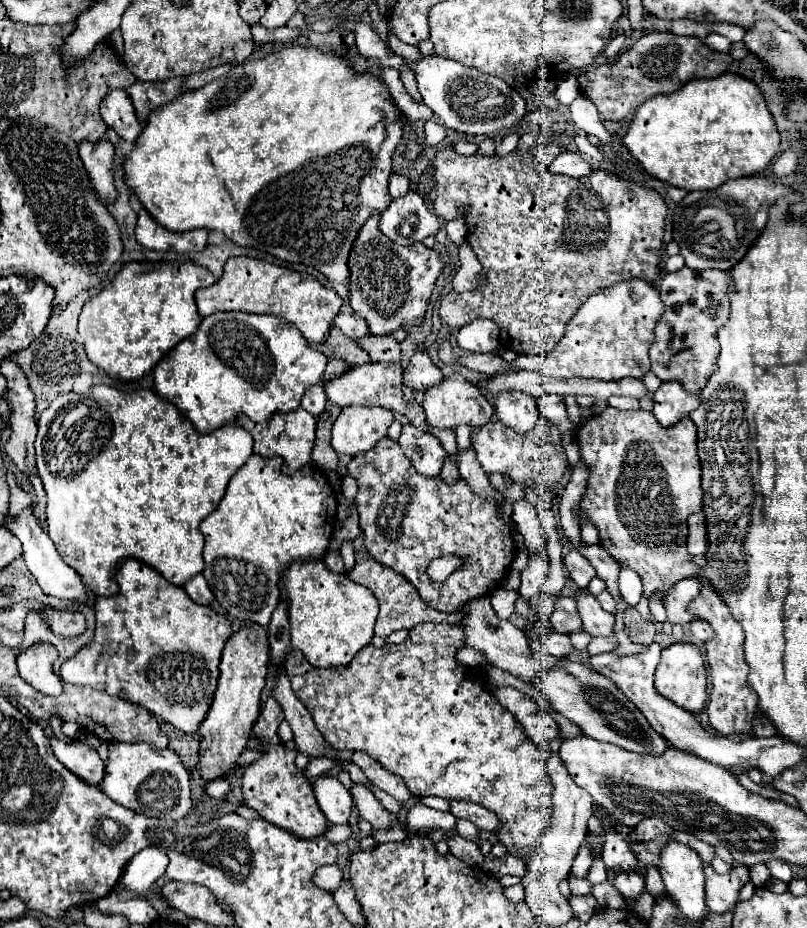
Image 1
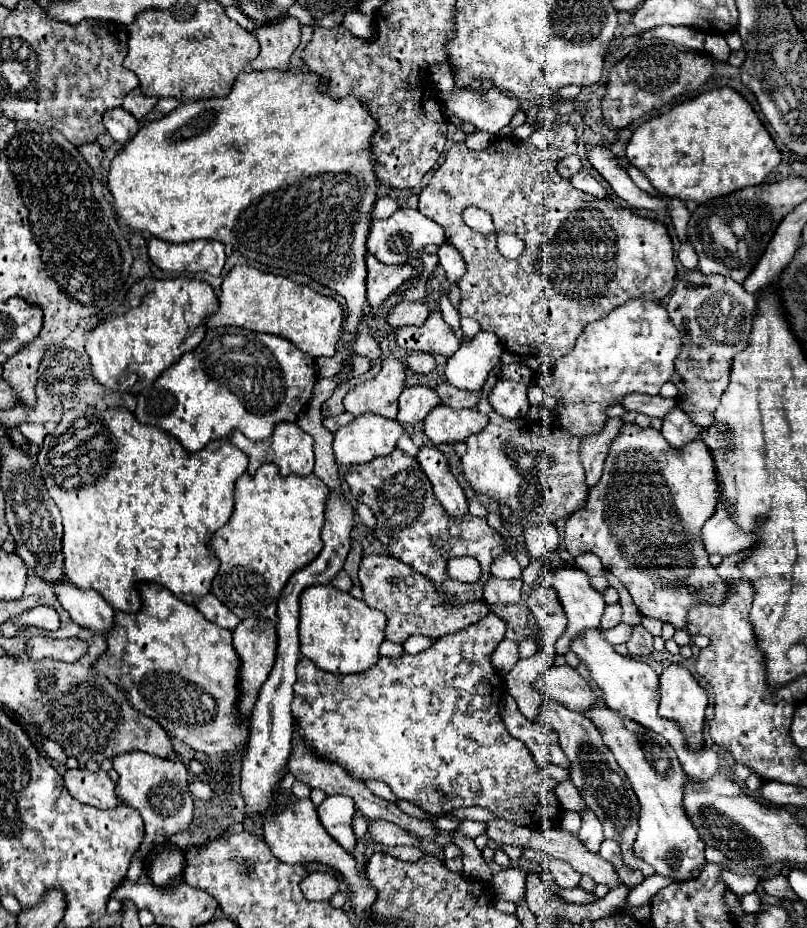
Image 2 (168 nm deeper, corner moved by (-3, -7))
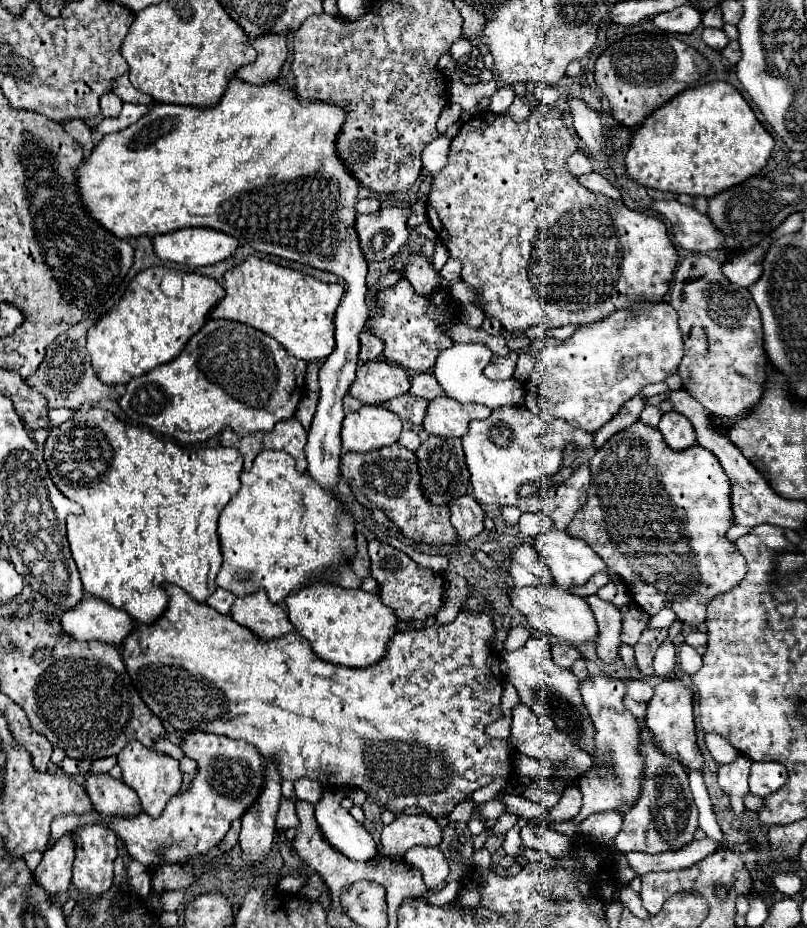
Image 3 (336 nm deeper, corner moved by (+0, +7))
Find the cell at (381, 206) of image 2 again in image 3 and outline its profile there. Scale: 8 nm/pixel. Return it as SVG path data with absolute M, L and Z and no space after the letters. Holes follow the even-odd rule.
M366 198L356 202L356 214L368 214L368 212L376 212L380 208L380 202L376 198Z

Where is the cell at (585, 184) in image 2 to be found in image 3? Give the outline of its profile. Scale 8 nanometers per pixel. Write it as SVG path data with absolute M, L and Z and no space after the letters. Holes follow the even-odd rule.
M592 172L592 174L582 174L582 176L578 178L578 182L580 182L584 188L588 188L588 190L592 190L592 192L598 192L598 194L604 194L604 196L608 196L608 198L614 198L614 200L620 200L620 198L622 198L620 192L618 192L618 188L614 188L604 176L600 176L600 174L596 174L596 172Z

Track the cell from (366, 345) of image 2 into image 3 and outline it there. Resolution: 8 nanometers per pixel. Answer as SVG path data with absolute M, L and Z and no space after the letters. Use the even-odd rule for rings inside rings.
M370 332L360 334L360 360L362 362L370 362L370 360L380 358L382 350L384 350L384 342L380 338L376 338Z

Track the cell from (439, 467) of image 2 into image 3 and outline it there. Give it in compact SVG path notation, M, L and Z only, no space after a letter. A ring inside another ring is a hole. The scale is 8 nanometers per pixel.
M460 496L454 498L450 504L452 512L452 526L458 532L460 542L474 540L484 530L484 512L480 504L472 496Z

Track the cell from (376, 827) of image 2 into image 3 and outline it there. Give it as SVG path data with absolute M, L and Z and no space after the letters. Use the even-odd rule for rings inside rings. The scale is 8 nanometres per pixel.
M422 814L422 816L398 816L392 824L384 826L380 838L380 852L386 856L404 856L408 848L424 844L424 846L440 846L442 828L440 824Z

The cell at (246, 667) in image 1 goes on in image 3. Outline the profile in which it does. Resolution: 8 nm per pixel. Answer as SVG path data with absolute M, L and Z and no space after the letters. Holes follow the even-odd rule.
M256 590L250 596L236 598L230 616L238 624L250 628L254 634L260 634L268 640L294 630L294 626L290 626L284 606L270 602L264 590Z

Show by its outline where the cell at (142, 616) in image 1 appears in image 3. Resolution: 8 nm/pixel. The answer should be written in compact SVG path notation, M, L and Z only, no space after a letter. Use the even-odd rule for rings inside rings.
M168 584L166 592L170 596L170 604L168 604L166 612L162 614L162 618L158 618L158 622L154 622L154 624L146 624L146 626L136 624L132 634L126 638L126 642L122 646L122 658L124 658L130 678L136 686L136 690L140 692L142 700L146 702L146 706L174 732L182 734L182 732L202 730L202 732L212 732L212 734L224 734L228 738L242 738L248 744L256 746L266 760L276 762L282 780L296 782L298 778L310 778L310 780L320 782L324 790L360 788L372 800L376 800L382 808L386 808L394 814L400 814L408 806L420 806L434 820L448 816L456 804L466 802L474 790L488 786L494 778L498 778L498 776L510 778L512 776L514 770L512 770L512 758L506 758L506 740L488 738L484 732L490 722L494 722L502 716L500 698L502 698L502 690L504 690L504 680L502 680L502 674L498 668L498 656L486 646L486 640L490 640L492 634L496 632L492 618L486 612L462 610L456 616L456 620L450 624L442 624L442 626L434 624L434 626L428 626L422 630L398 632L392 636L392 640L388 644L388 654L382 662L378 662L376 666L364 668L364 670L354 670L354 668L344 668L344 666L336 666L336 664L328 664L328 662L320 660L310 650L310 644L306 642L306 638L302 638L296 632L290 632L290 634L274 638L274 640L264 640L260 636L254 636L254 632L250 632L248 628L234 622L230 616L216 612L208 604L196 602L188 592L184 592L178 586Z

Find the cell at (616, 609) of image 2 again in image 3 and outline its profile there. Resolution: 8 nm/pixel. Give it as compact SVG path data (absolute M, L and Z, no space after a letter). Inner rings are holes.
M596 594L592 596L586 596L584 598L590 606L590 610L594 612L596 616L596 622L598 622L598 638L594 640L596 644L596 654L598 658L604 662L604 664L614 664L620 654L618 654L618 648L620 648L620 630L622 630L622 612L612 606L610 602L604 602L600 600Z

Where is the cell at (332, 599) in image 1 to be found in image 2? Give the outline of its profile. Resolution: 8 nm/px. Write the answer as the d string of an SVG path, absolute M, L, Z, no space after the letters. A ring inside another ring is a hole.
M309 586L301 592L299 642L301 654L317 668L333 674L357 674L371 668L379 658L379 644L385 640L387 618L369 608L363 600L341 592L335 586Z

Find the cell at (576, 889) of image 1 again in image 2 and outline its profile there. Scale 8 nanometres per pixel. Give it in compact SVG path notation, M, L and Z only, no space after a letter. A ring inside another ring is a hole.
M551 858L551 860L547 862L547 870L553 874L555 882L557 882L561 888L577 888L577 886L579 886L581 874L575 872L567 862Z

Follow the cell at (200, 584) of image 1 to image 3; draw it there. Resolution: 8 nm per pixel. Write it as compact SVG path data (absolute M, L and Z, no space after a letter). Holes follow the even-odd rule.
M218 588L210 598L208 598L208 606L212 606L212 608L216 608L220 614L230 614L230 608L232 608L232 604L234 604L234 600L236 600L236 596L234 594L230 594L228 590L222 590L222 588Z

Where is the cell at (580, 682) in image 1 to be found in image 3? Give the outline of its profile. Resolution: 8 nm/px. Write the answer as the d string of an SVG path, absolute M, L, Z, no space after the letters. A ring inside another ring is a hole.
M642 730L642 756L646 758L646 776L642 780L642 792L634 808L624 814L624 826L616 836L616 850L660 854L666 850L678 850L694 838L698 828L698 808L694 804L686 768L680 762L664 756L650 734Z

